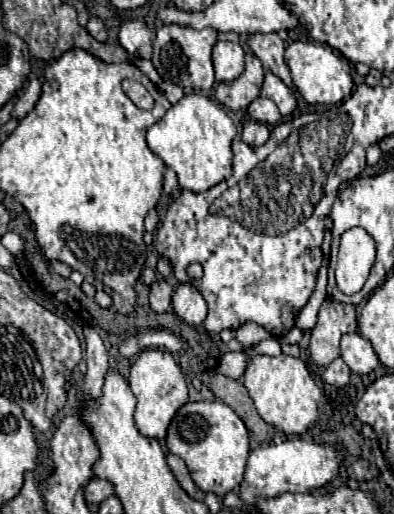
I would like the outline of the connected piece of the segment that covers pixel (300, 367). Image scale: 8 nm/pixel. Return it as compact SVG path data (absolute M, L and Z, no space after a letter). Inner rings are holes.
M284 353L278 357L254 355L244 371L244 387L248 389L258 415L286 435L300 435L318 419L322 391L310 377L308 367L300 357L290 357Z

